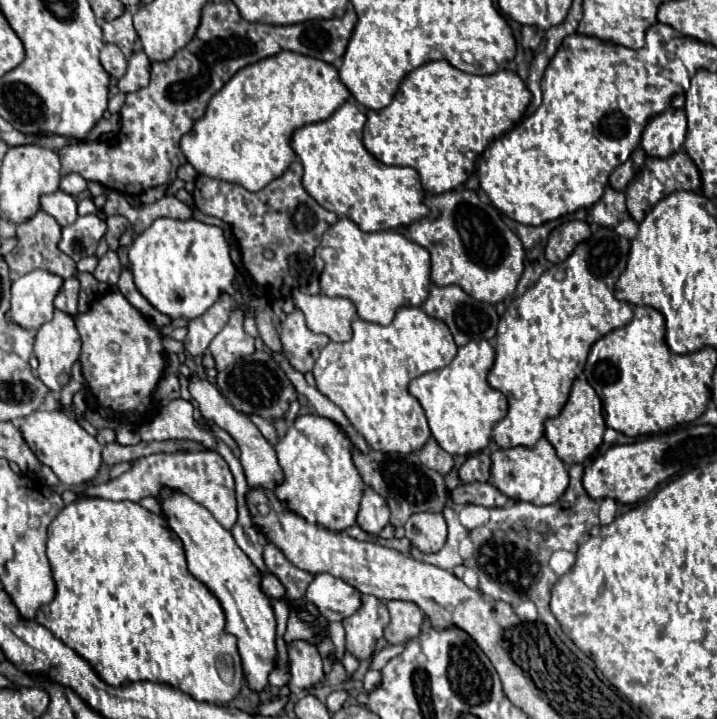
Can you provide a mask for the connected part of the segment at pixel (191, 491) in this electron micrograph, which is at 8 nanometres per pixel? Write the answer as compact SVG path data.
M190 451L190 453L154 453L148 457L140 457L132 463L132 467L116 479L108 479L102 485L86 487L84 491L76 493L82 499L102 497L110 501L140 501L142 497L158 497L162 487L178 489L190 495L196 503L204 505L216 521L232 529L236 523L236 495L234 495L234 477L226 465L226 461L214 451Z

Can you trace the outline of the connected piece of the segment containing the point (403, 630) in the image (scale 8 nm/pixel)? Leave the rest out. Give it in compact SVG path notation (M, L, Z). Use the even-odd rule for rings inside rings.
M388 601L390 623L384 629L384 639L392 645L406 643L418 637L424 613L416 603L410 601Z

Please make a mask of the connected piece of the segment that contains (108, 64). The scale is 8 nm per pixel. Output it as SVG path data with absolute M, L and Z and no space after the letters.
M104 45L100 53L100 63L106 69L106 73L114 79L120 79L126 73L126 57L116 45Z

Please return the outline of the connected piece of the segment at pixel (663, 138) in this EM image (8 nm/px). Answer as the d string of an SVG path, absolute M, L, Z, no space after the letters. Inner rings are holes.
M668 109L646 125L642 133L642 149L650 157L668 157L680 151L686 139L686 113L684 109Z

